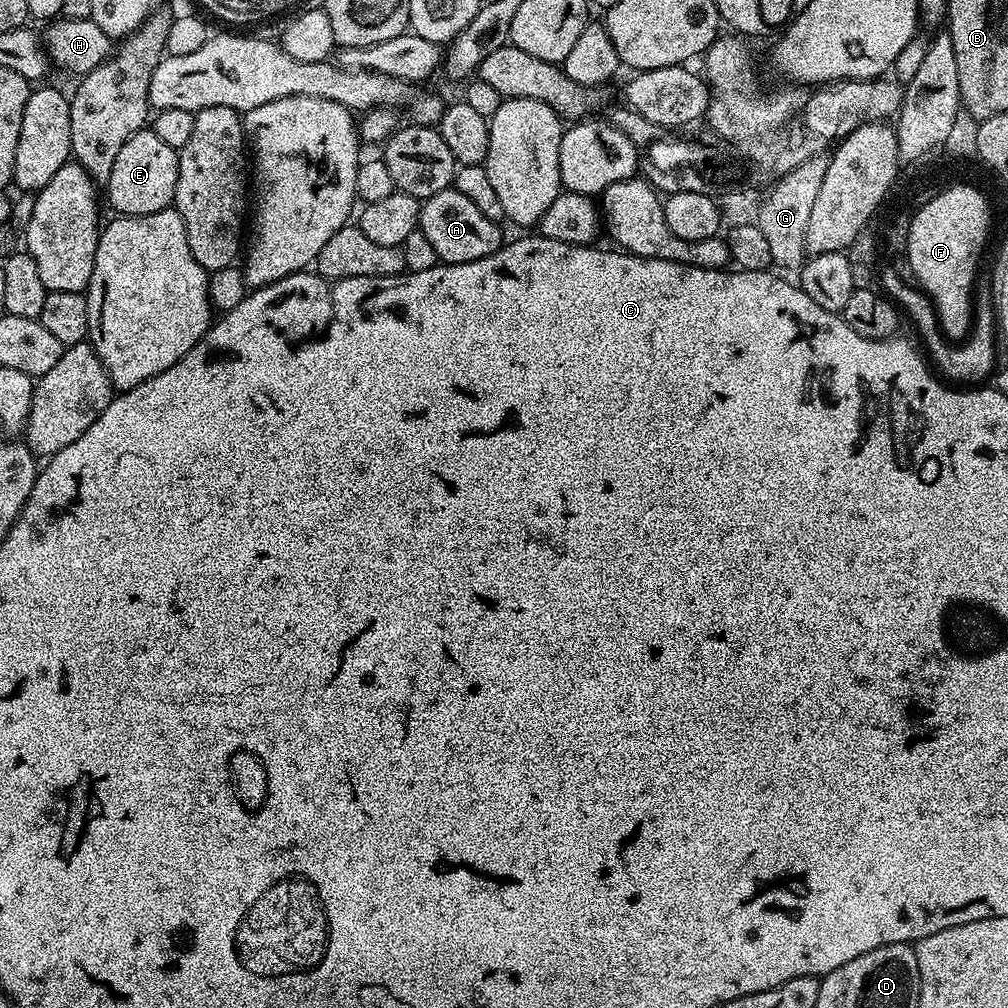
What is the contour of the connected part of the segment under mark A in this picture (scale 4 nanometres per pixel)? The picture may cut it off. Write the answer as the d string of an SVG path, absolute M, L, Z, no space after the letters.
M447 188L434 194L420 205L420 226L418 231L426 234L430 246L434 246L437 261L445 264L465 264L478 258L494 254L505 243L506 236L500 233L501 225L486 218L455 188Z

